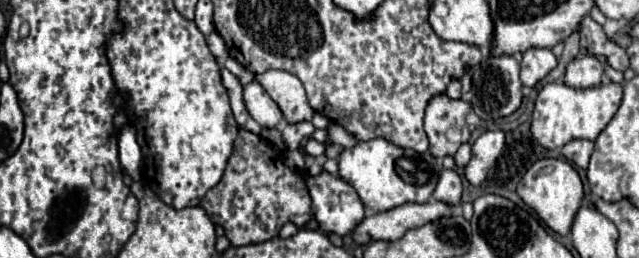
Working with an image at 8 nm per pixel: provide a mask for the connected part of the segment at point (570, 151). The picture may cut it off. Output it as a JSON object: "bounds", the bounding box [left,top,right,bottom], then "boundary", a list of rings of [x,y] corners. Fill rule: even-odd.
{"bounds":[562,140,594,168],"boundary":[[[572,140],[566,146],[562,146],[562,156],[576,164],[578,168],[586,168],[590,162],[590,154],[594,150],[594,142],[590,140]]]}

